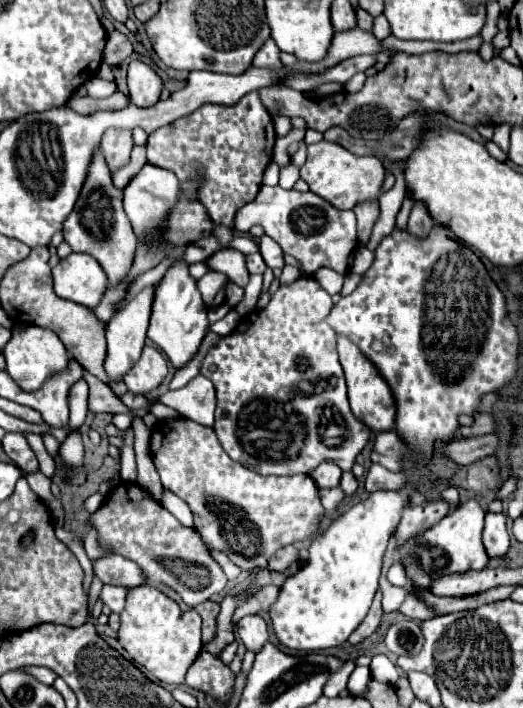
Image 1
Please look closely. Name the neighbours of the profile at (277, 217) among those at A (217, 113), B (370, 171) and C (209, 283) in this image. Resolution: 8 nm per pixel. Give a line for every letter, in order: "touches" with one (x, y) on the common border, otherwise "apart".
A: touches (243, 205)
B: touches (329, 201)
C: apart

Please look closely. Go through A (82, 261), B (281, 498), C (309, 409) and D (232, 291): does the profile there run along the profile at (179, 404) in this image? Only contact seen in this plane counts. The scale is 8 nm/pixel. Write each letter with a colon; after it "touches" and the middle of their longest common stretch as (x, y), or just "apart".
A: apart
B: touches (195, 421)
C: touches (214, 393)
D: apart

